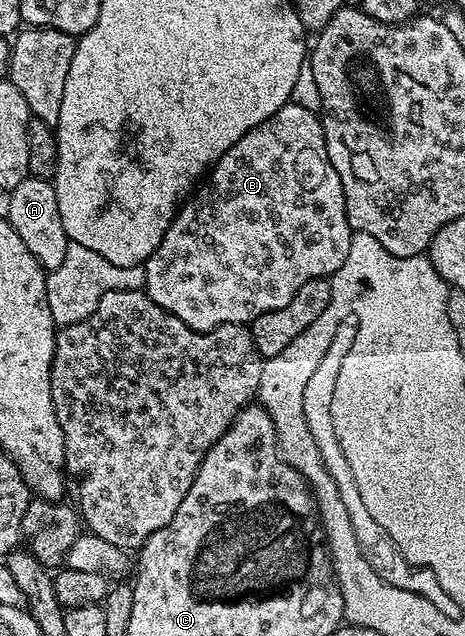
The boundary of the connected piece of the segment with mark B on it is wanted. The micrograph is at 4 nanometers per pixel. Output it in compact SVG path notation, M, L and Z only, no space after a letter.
M289 104L278 108L274 116L270 116L262 124L246 132L246 136L242 136L242 140L238 140L234 148L230 148L217 160L199 189L176 211L176 219L170 224L166 236L162 236L162 244L158 244L158 248L150 255L147 262L143 263L144 290L148 298L154 300L154 304L178 316L178 320L182 320L182 324L186 324L192 330L213 330L226 324L239 326L251 324L255 318L262 316L262 312L274 312L274 308L290 304L290 300L294 300L294 292L298 292L298 288L302 288L306 280L328 278L336 274L346 260L346 252L350 252L353 233L352 225L348 223L346 216L342 180L338 172L334 172L334 164L330 164L330 156L326 152L323 121L318 117L317 111Z

